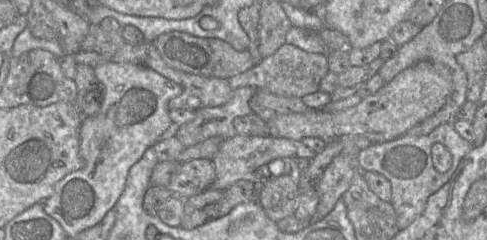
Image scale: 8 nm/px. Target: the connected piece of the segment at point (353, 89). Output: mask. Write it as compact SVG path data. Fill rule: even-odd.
M378 57L363 66L351 66L338 74L338 86L331 94L331 102L336 102L355 94L369 79L378 73L385 60Z

